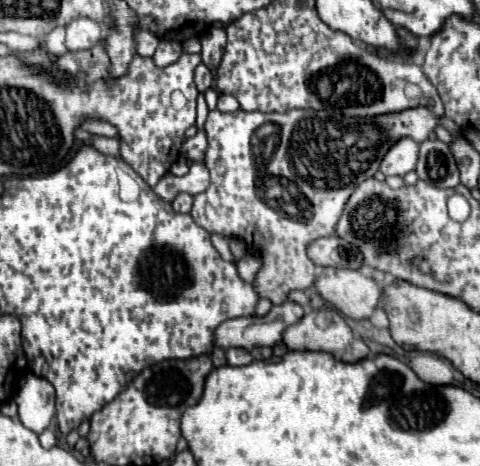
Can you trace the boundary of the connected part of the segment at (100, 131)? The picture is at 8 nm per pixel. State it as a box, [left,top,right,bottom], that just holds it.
[80,118,118,138]

